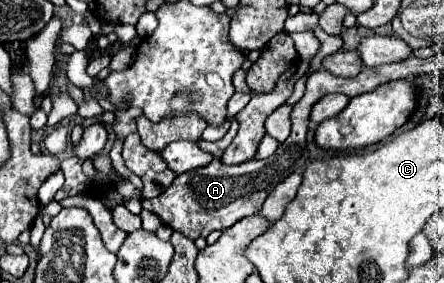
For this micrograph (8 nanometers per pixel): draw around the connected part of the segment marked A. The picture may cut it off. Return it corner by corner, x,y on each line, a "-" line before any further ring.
362,69
362,73
354,79
344,79
338,75
330,75
330,71
316,71
310,75
306,83
306,93
304,97
294,105
292,111
292,133
290,137
278,147
278,151
264,161
252,161
252,163
242,163
242,165
230,165
226,167
222,161
212,159
206,167
182,173
174,179
174,183
158,197
154,199
142,199
142,207
160,215
160,219
172,227
178,229
182,235
190,239
198,237
208,237
214,229
228,229
236,221
248,215
256,215
262,209
264,199
274,191
282,179
290,173
302,173
308,163
308,149
306,149
306,131
308,131
308,115
310,107
324,95
328,93
344,93
348,97
356,97
362,93
368,93
376,87
374,73
370,69

